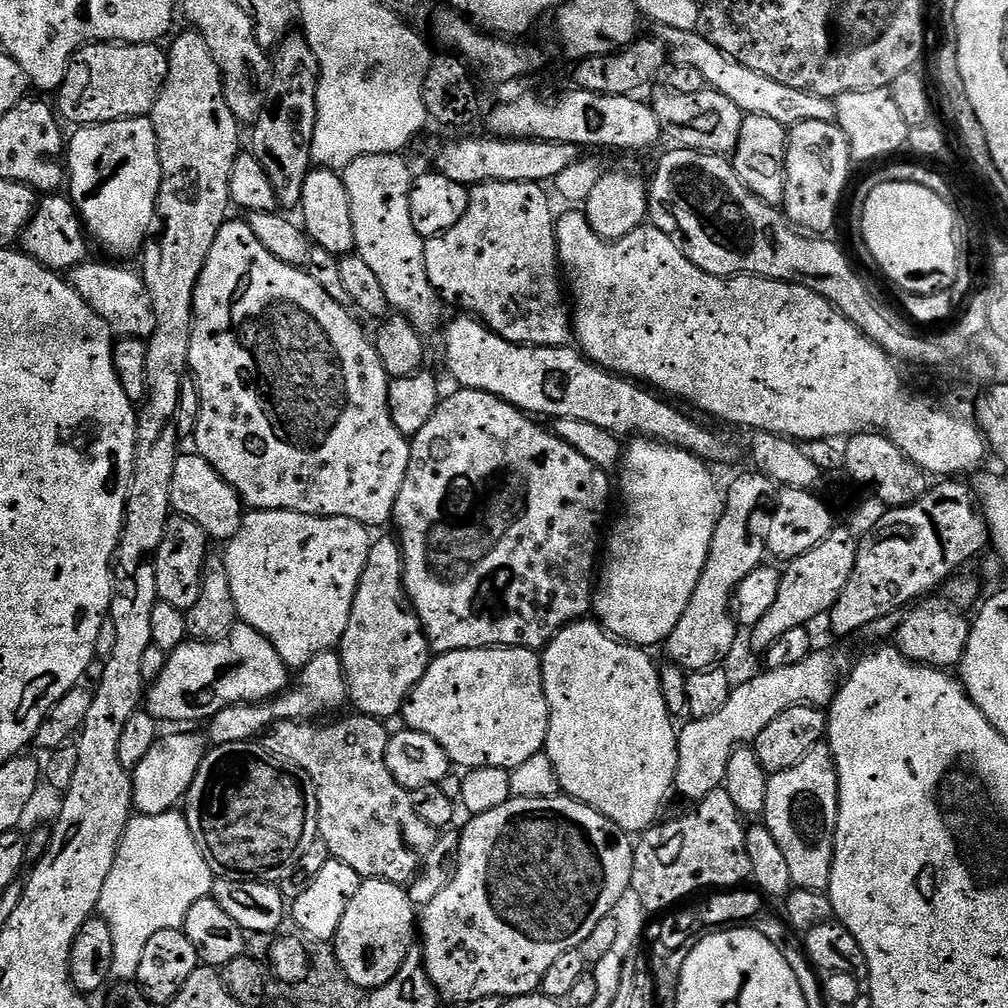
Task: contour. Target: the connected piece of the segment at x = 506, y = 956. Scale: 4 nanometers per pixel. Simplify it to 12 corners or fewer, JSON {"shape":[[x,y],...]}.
{"shape":[[566,795],[469,819],[418,916],[441,1001],[530,996],[629,895]]}

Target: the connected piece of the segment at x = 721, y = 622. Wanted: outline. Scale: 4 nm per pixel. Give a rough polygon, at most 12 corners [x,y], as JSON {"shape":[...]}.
{"shape":[[778,485],[729,488],[694,594],[666,641],[688,672],[736,644],[736,588],[765,563]]}

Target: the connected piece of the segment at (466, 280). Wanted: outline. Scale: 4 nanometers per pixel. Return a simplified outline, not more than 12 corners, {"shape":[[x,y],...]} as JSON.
{"shape":[[530,182],[471,185],[424,241],[449,305],[562,348],[556,221]]}

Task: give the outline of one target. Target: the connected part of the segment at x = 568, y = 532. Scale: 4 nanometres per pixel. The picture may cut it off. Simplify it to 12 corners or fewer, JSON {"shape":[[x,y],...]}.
{"shape":[[489,392],[394,502],[433,653],[592,612],[609,473]]}

